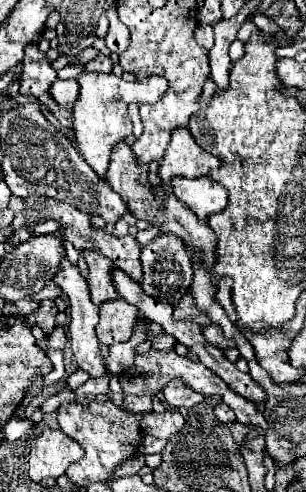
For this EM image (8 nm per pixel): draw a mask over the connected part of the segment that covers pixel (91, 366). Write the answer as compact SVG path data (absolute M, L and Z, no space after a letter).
M63 258L63 260L61 260L61 270L57 270L57 276L53 276L53 282L55 282L57 286L61 286L61 290L67 294L69 316L71 316L69 336L71 336L71 350L73 350L75 362L77 362L79 368L83 368L83 370L89 372L93 378L97 378L97 376L101 376L101 374L107 370L105 364L103 364L101 358L99 358L99 344L97 344L97 338L95 338L95 326L97 326L97 320L99 320L99 306L95 306L95 304L89 300L87 280L81 276L79 266L71 264L69 258Z

